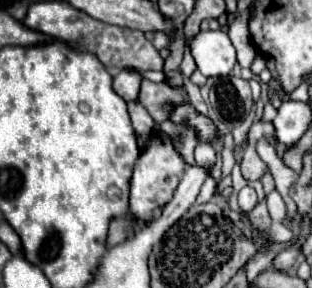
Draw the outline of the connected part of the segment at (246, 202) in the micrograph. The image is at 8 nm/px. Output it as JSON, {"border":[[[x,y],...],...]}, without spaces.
{"border":[[[243,188],[241,192],[239,192],[239,208],[247,214],[247,212],[251,212],[253,208],[255,208],[255,204],[257,204],[257,194],[255,194],[255,190],[253,188]]]}

